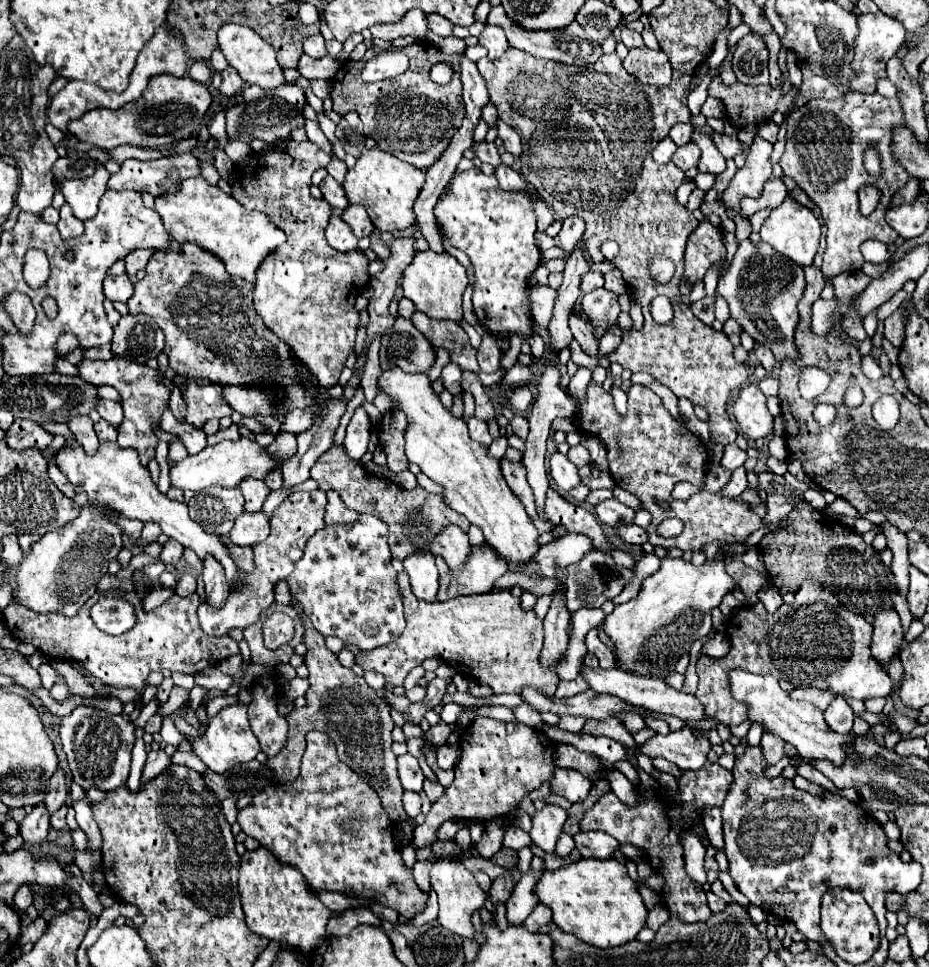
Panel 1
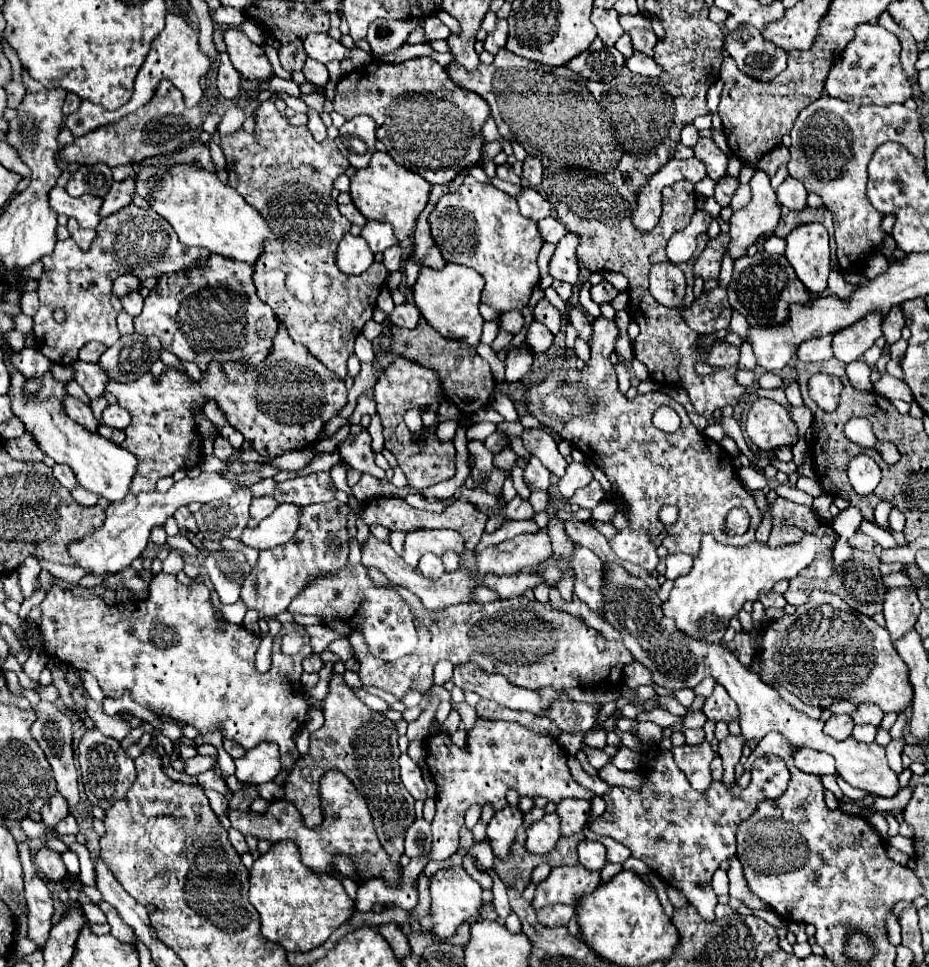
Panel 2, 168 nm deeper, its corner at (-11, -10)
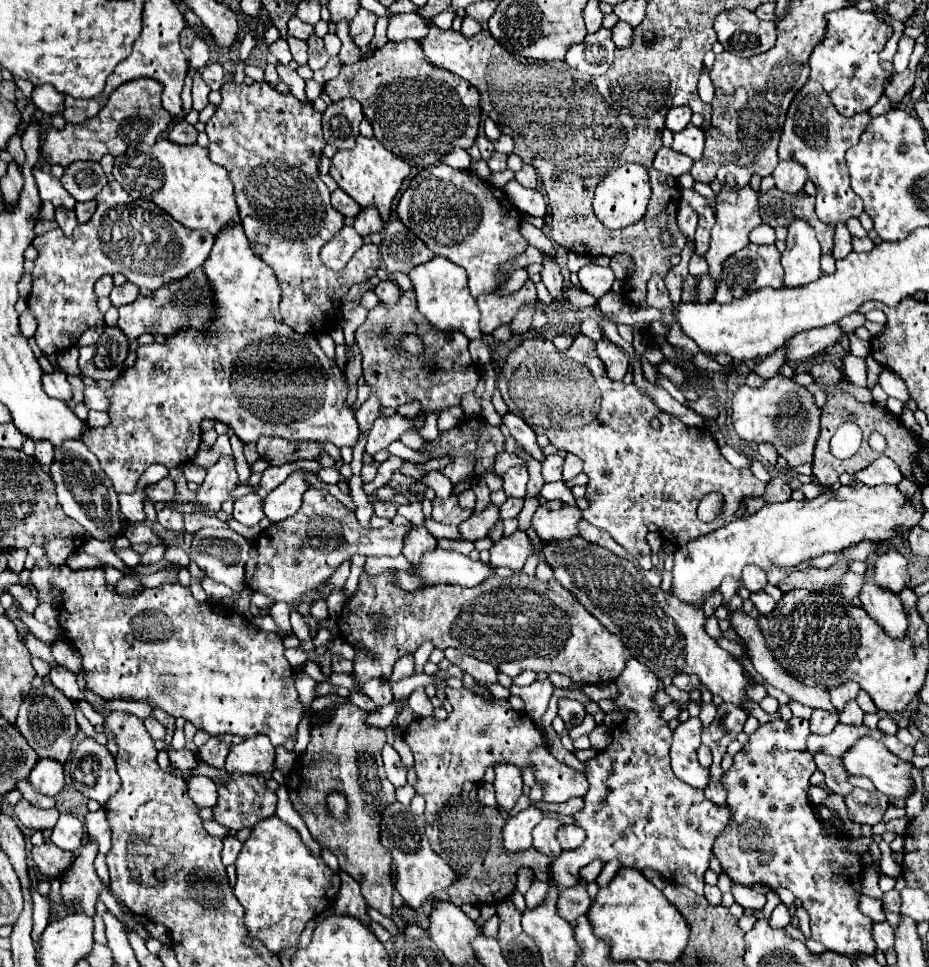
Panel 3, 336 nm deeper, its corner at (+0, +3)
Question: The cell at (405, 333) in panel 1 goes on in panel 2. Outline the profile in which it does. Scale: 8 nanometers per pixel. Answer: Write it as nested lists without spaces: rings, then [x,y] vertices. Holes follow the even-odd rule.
[[[397,356],[395,362],[389,364],[387,372],[381,374],[375,384],[375,402],[377,402],[377,412],[381,416],[381,422],[383,422],[385,448],[391,450],[391,454],[397,458],[399,468],[407,476],[407,486],[419,492],[441,480],[455,476],[455,468],[451,466],[451,458],[455,458],[455,448],[453,448],[453,442],[441,442],[437,438],[437,414],[435,412],[427,411],[422,416],[427,436],[421,440],[415,440],[413,432],[405,426],[403,416],[411,408],[419,408],[423,404],[433,404],[441,400],[443,400],[443,390],[441,390],[441,380],[437,372],[403,356]]]

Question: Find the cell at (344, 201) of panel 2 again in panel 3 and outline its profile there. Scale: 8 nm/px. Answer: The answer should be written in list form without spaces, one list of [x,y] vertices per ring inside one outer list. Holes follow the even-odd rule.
[[[336,189],[332,193],[332,205],[344,215],[344,217],[356,217],[360,213],[360,205],[356,201],[352,201],[352,197],[348,197],[342,189]]]

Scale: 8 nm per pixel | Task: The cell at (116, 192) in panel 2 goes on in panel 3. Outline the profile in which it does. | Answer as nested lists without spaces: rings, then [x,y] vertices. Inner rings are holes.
[[[88,201],[88,203],[76,203],[74,211],[76,211],[76,219],[78,219],[78,223],[86,223],[86,221],[92,217],[94,209],[96,209],[96,201]]]

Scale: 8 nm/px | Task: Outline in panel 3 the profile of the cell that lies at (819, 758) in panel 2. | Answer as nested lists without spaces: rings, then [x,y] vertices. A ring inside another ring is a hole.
[[[838,723],[830,735],[810,735],[808,737],[808,751],[816,753],[828,753],[832,757],[842,757],[858,739],[862,737],[874,737],[882,739],[880,729],[868,729],[868,727],[854,727],[854,725],[842,725]]]

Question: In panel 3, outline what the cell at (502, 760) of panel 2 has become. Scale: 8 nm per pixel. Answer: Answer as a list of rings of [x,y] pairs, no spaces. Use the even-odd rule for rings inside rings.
[[[446,689],[446,699],[452,703],[454,711],[444,721],[436,717],[422,717],[414,719],[404,731],[404,741],[412,749],[416,761],[414,789],[426,799],[426,821],[432,823],[448,799],[462,793],[464,781],[482,781],[484,769],[496,763],[512,763],[520,769],[534,767],[536,779],[546,781],[546,803],[564,803],[572,797],[582,797],[588,791],[584,773],[554,759],[532,719],[520,717],[524,713],[514,711],[506,699],[486,701],[470,689]]]

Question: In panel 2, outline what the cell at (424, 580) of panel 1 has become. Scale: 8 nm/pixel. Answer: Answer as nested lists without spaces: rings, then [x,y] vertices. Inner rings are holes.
[[[423,554],[423,558],[419,560],[419,566],[421,574],[427,578],[427,580],[439,580],[443,574],[445,574],[445,568],[441,564],[441,558],[435,556],[435,554]]]

